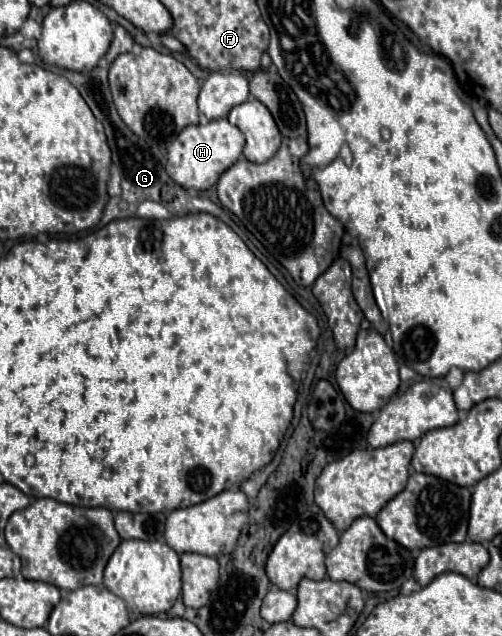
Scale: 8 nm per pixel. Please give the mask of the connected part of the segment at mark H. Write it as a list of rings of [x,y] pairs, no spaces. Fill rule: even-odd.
[[[214,119],[208,123],[188,125],[182,129],[182,133],[172,141],[168,149],[168,175],[182,185],[184,189],[196,189],[204,191],[216,185],[218,177],[238,161],[244,149],[244,137],[242,131],[228,123],[228,119]]]

